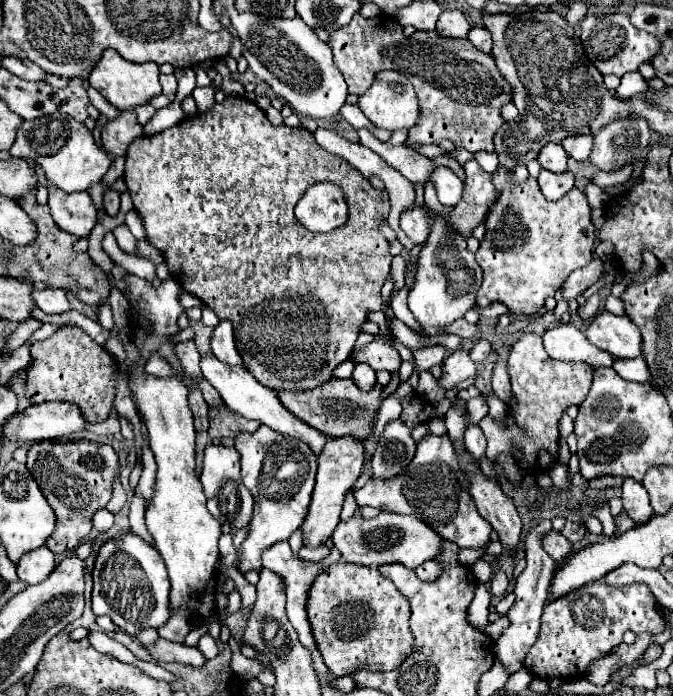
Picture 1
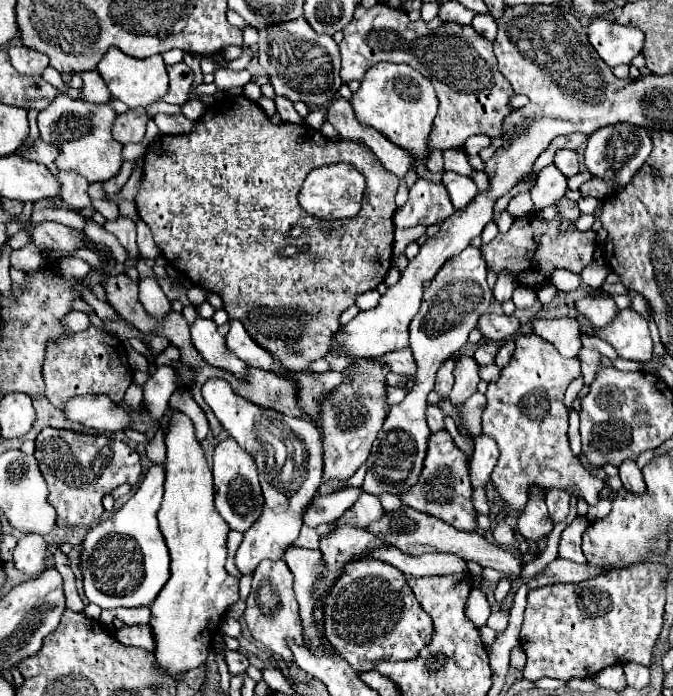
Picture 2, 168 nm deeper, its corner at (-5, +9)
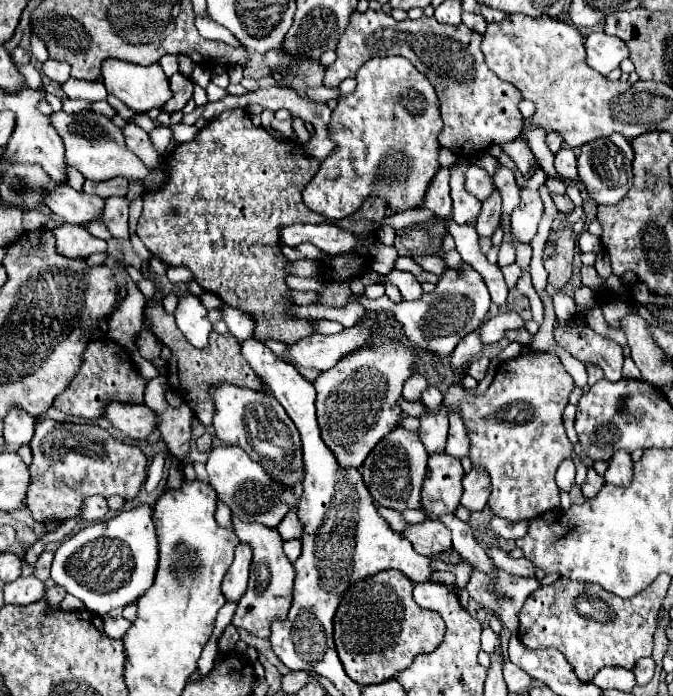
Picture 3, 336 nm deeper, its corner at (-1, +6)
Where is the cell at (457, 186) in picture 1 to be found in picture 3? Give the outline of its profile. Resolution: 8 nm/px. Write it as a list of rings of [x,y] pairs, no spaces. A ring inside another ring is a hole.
[[[455,162],[455,168],[451,170],[451,198],[453,198],[453,220],[457,224],[471,224],[477,220],[481,212],[481,202],[473,198],[463,182],[465,182],[465,170],[469,162]]]

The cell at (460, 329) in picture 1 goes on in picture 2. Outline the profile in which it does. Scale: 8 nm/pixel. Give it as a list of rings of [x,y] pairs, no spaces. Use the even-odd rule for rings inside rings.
[[[481,315],[481,319],[477,321],[477,329],[481,331],[481,335],[485,335],[485,339],[493,339],[493,341],[505,341],[515,337],[517,329],[519,329],[519,321],[515,315],[507,317],[507,315]]]

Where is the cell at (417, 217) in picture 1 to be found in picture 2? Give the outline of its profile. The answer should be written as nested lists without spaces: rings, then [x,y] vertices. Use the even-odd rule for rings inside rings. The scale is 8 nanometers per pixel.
[[[417,179],[409,189],[407,203],[397,209],[393,221],[395,227],[415,227],[415,225],[437,225],[453,215],[451,199],[441,183],[431,183]]]

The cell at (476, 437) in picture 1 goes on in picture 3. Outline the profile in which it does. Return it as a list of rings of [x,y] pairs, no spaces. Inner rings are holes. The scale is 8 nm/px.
[[[473,468],[469,474],[465,474],[461,504],[467,510],[471,510],[471,512],[483,510],[489,500],[489,494],[491,494],[491,482],[489,482],[487,474],[483,474],[477,468]]]

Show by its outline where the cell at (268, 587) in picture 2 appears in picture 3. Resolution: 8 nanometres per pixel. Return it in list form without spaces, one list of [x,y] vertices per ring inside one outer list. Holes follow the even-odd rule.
[[[231,516],[233,532],[243,544],[249,544],[253,550],[253,562],[251,562],[251,574],[249,574],[249,588],[243,594],[243,598],[237,604],[233,626],[245,628],[249,634],[255,634],[259,638],[269,638],[269,624],[275,618],[285,618],[291,604],[291,592],[293,592],[293,566],[289,558],[285,558],[285,552],[281,548],[283,538],[277,530],[265,528],[261,524],[249,524],[241,522],[237,516]]]

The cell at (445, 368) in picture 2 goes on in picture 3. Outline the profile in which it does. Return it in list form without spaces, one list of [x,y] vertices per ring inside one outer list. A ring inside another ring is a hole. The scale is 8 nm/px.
[[[443,408],[441,412],[435,412],[435,414],[425,414],[421,418],[419,438],[421,438],[427,454],[435,454],[435,452],[443,452],[445,450],[447,428],[449,428],[447,408]]]

